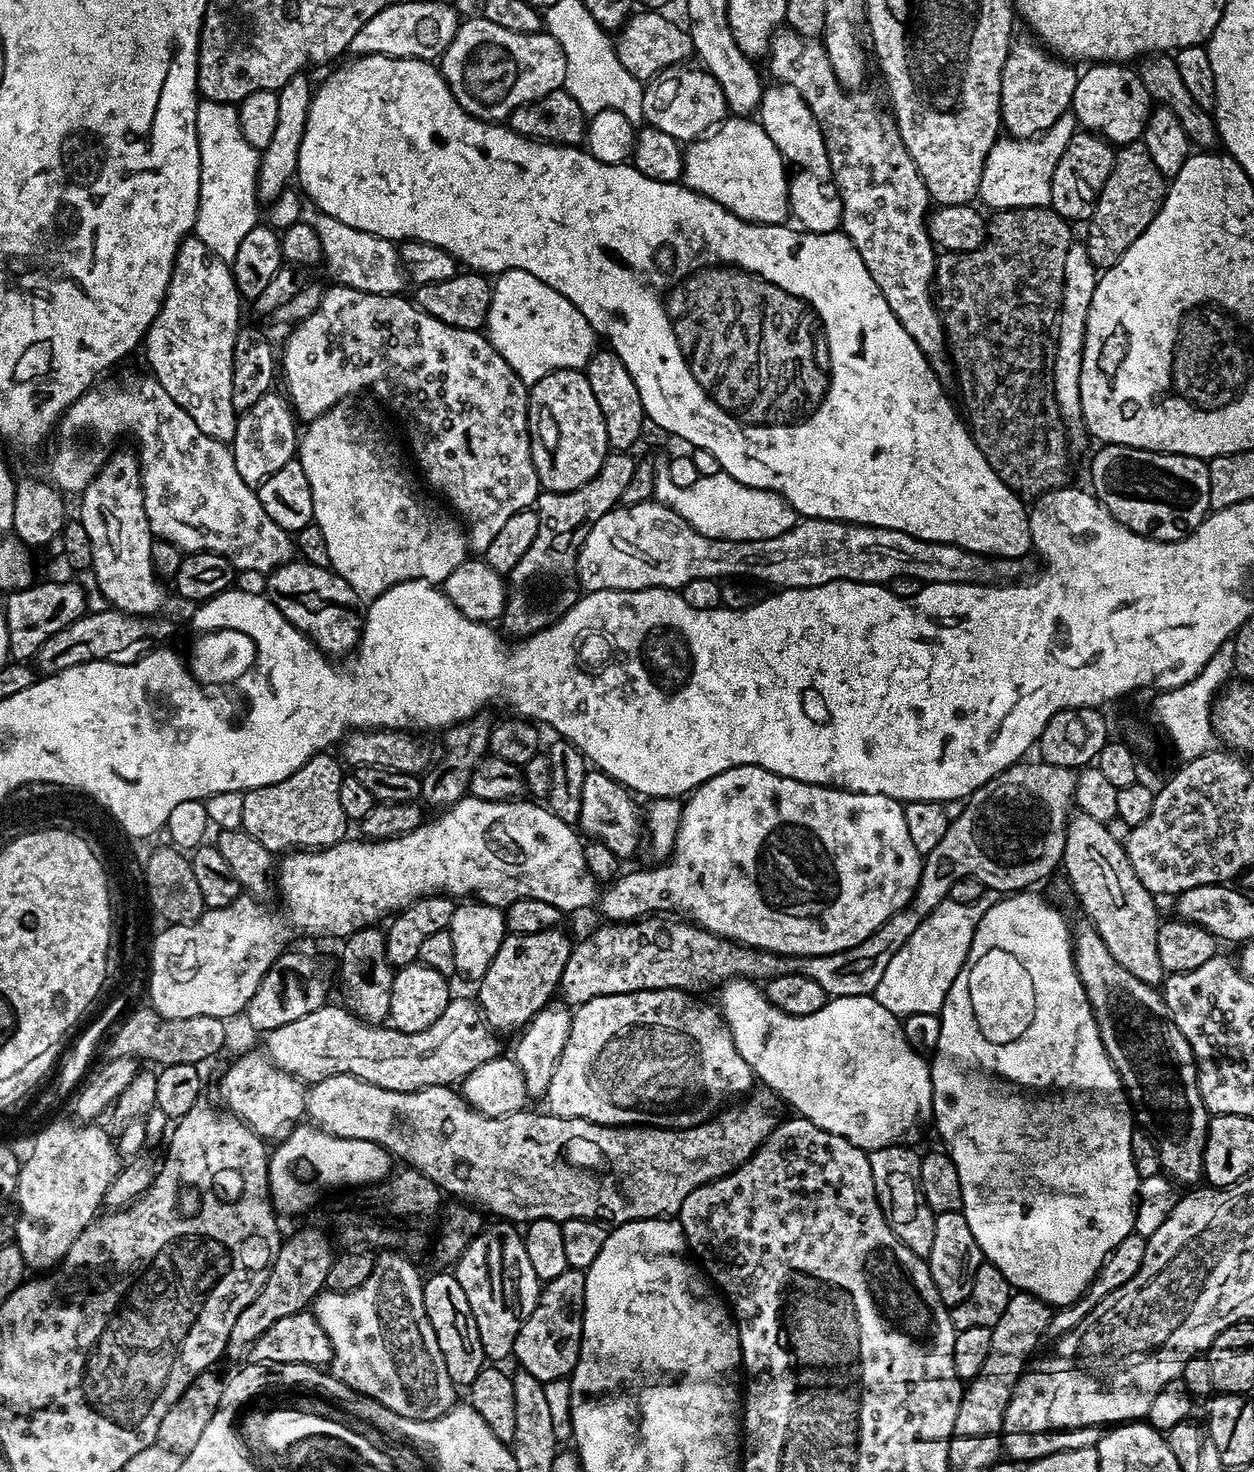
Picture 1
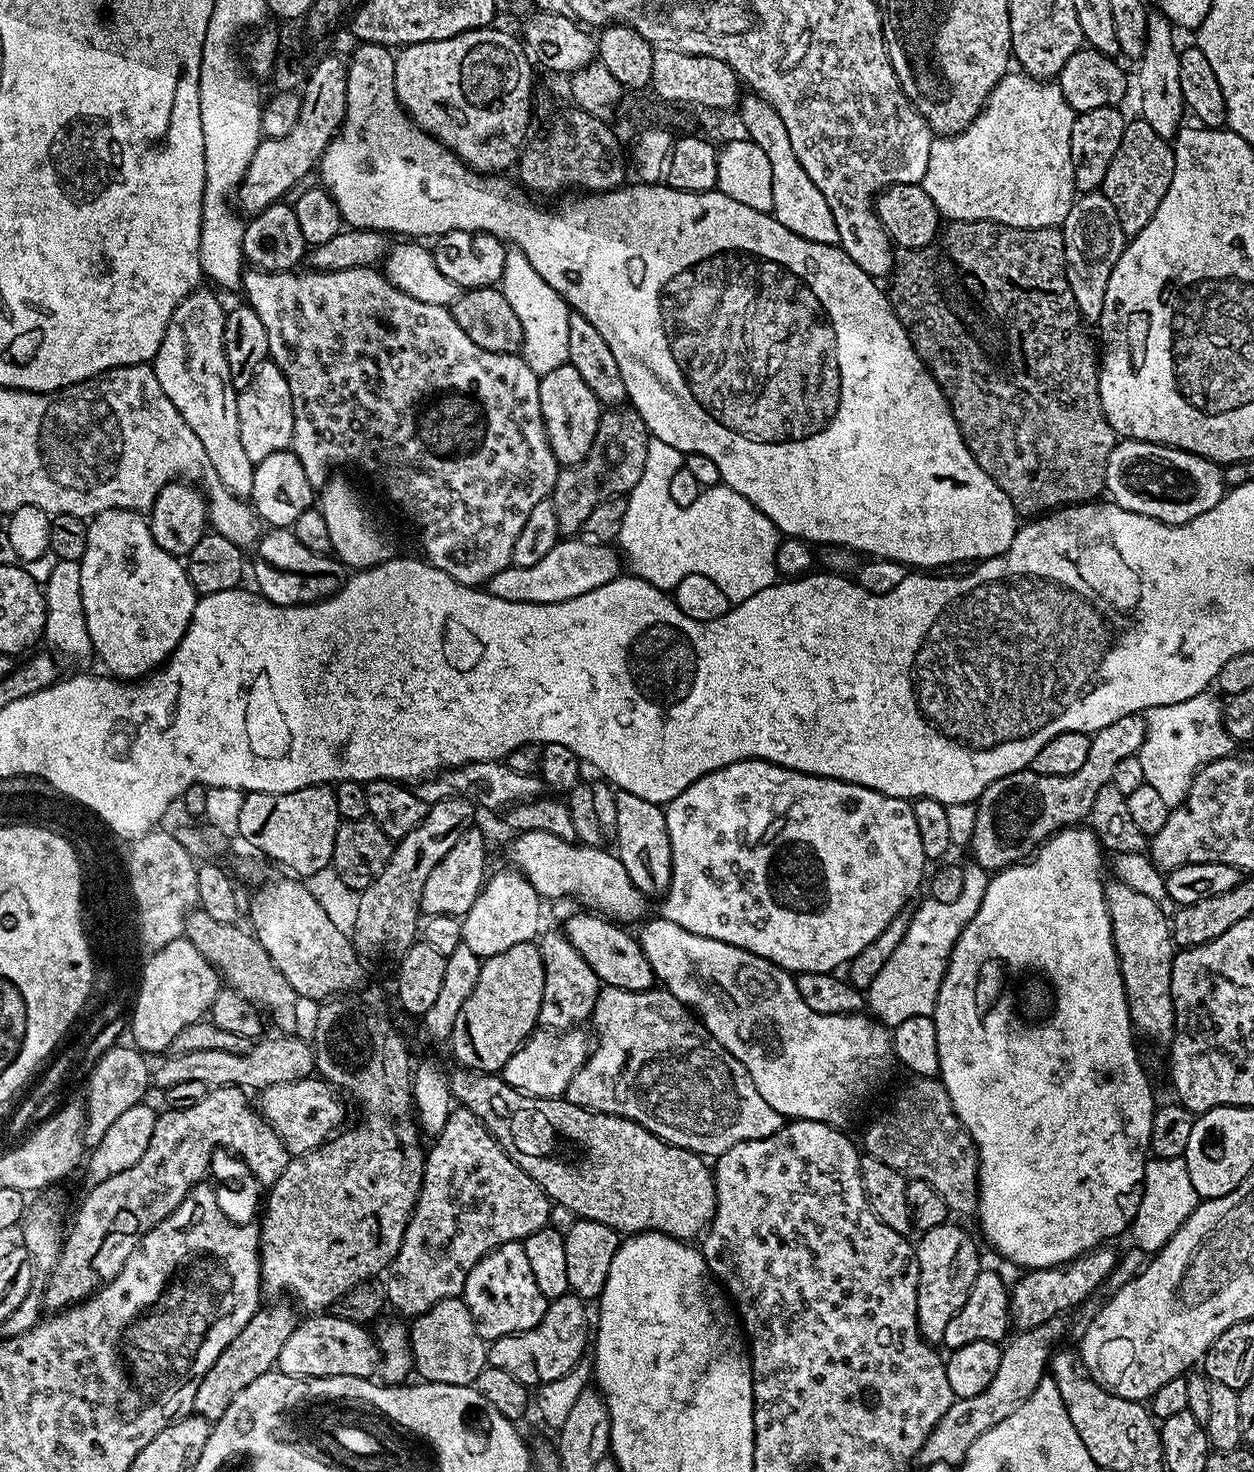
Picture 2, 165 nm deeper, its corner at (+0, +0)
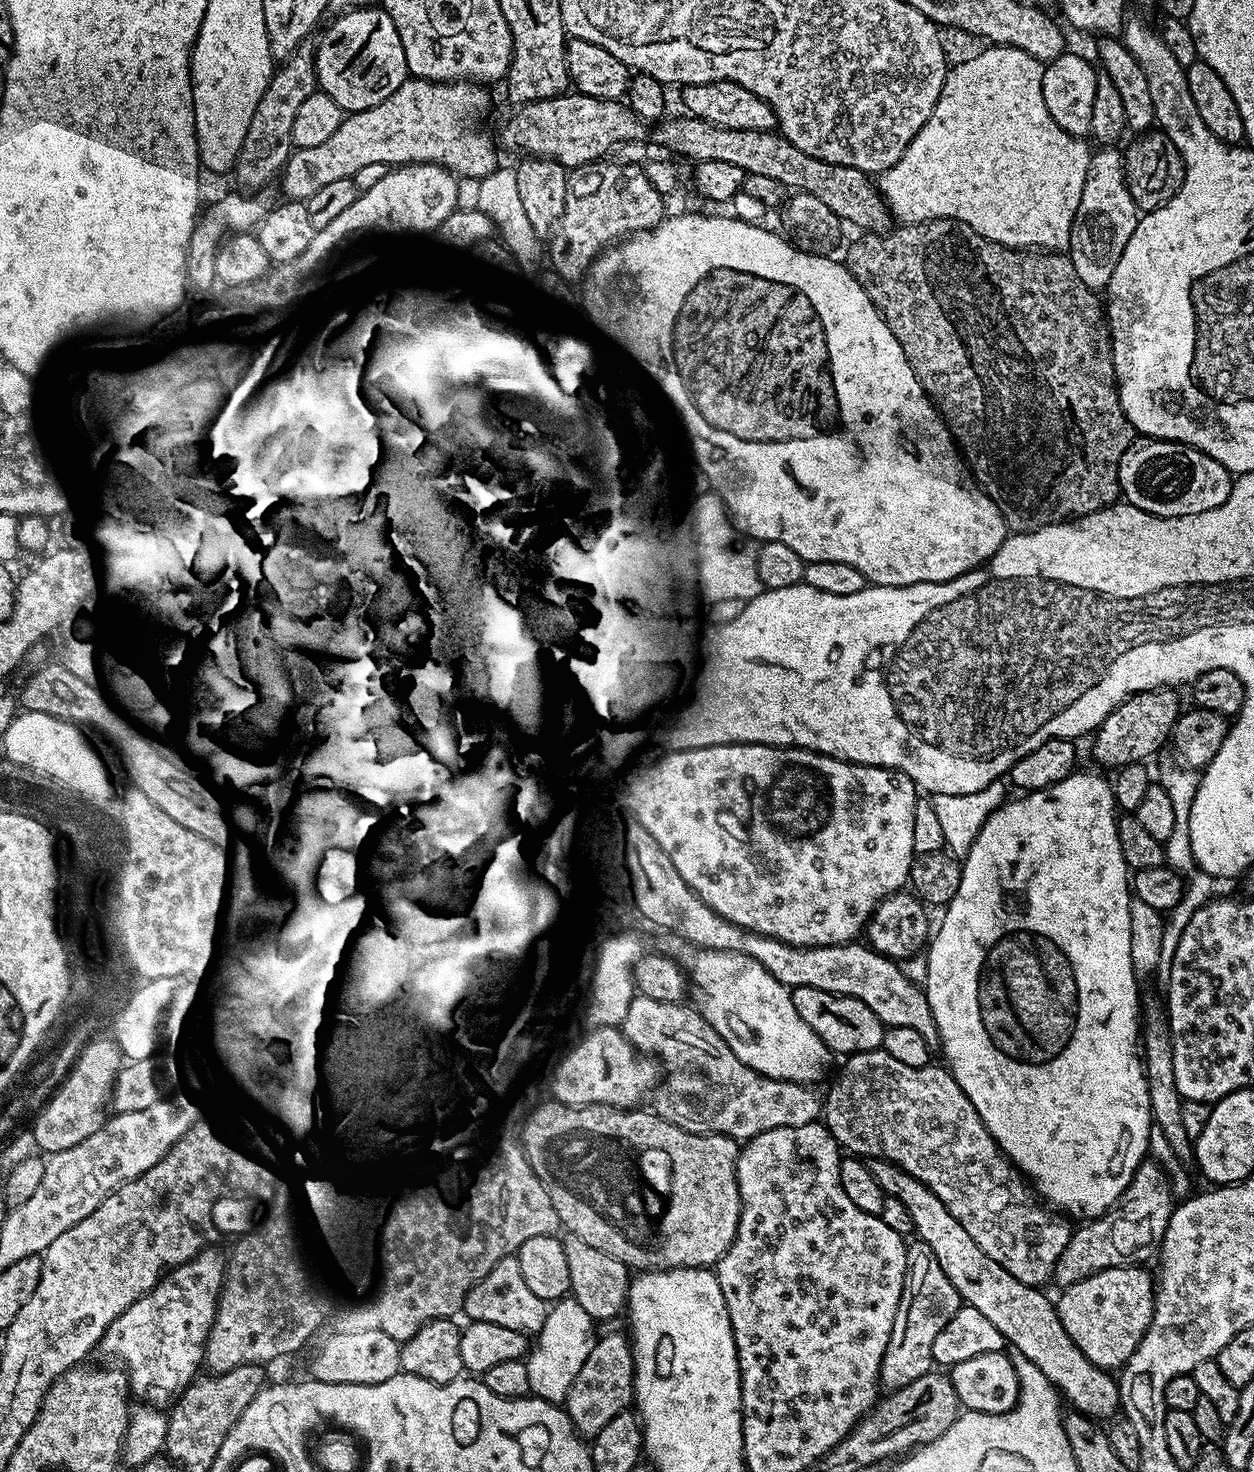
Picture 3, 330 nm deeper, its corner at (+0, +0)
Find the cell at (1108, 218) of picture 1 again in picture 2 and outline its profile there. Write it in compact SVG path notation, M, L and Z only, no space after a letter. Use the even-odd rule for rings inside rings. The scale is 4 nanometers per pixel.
M1143 118L1135 119L1129 119L1125 123L1122 146L1118 146L1118 154L1114 154L1114 162L1110 162L1110 170L1106 170L1102 189L1104 196L1110 198L1110 206L1114 206L1114 214L1118 214L1118 222L1122 226L1125 237L1128 238L1137 236L1148 225L1150 218L1154 218L1154 210L1162 206L1162 198L1166 198L1166 190L1170 190L1170 182L1174 178L1176 157L1173 145L1158 134L1154 134L1150 122L1146 122Z

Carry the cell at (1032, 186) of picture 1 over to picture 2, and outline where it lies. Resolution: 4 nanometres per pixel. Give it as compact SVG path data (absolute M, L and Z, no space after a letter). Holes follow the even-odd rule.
M1023 74L1003 76L969 128L955 136L933 139L930 162L922 181L926 194L934 198L941 217L952 222L993 220L996 224L1019 228L1063 225L1078 195L1070 158L1070 134L1077 115L1066 102L1059 83L1033 80Z

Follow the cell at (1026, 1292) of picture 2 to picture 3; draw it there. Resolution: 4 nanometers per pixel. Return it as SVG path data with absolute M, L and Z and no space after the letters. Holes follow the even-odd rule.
M1145 1158L1117 1204L1109 1212L1081 1223L1081 1228L1073 1231L1071 1242L1066 1250L1062 1250L1062 1258L1058 1258L1056 1263L1055 1283L1060 1283L1059 1287L1065 1289L1107 1268L1140 1266L1151 1256L1153 1259L1154 1249L1166 1234L1173 1207L1174 1193L1167 1172L1155 1159Z

